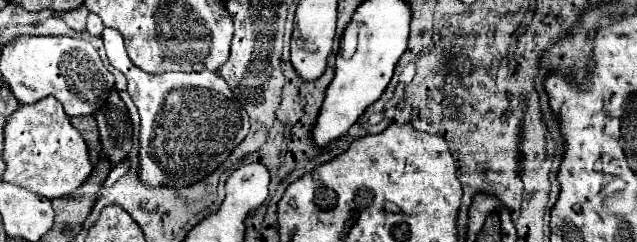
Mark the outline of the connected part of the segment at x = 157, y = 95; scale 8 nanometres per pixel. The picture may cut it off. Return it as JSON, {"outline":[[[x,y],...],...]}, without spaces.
{"outline":[[[104,29],[102,31],[104,49],[108,55],[108,61],[112,67],[120,69],[128,79],[128,95],[136,103],[142,119],[140,127],[140,177],[144,177],[150,185],[162,185],[172,183],[176,187],[192,185],[204,177],[208,177],[220,163],[228,159],[232,149],[244,141],[248,135],[250,123],[248,113],[240,103],[234,101],[234,93],[230,91],[228,83],[220,79],[214,71],[200,71],[200,73],[158,73],[148,75],[146,71],[140,71],[134,67],[134,63],[128,59],[128,53],[124,49],[124,39],[120,31],[116,29]]]}

